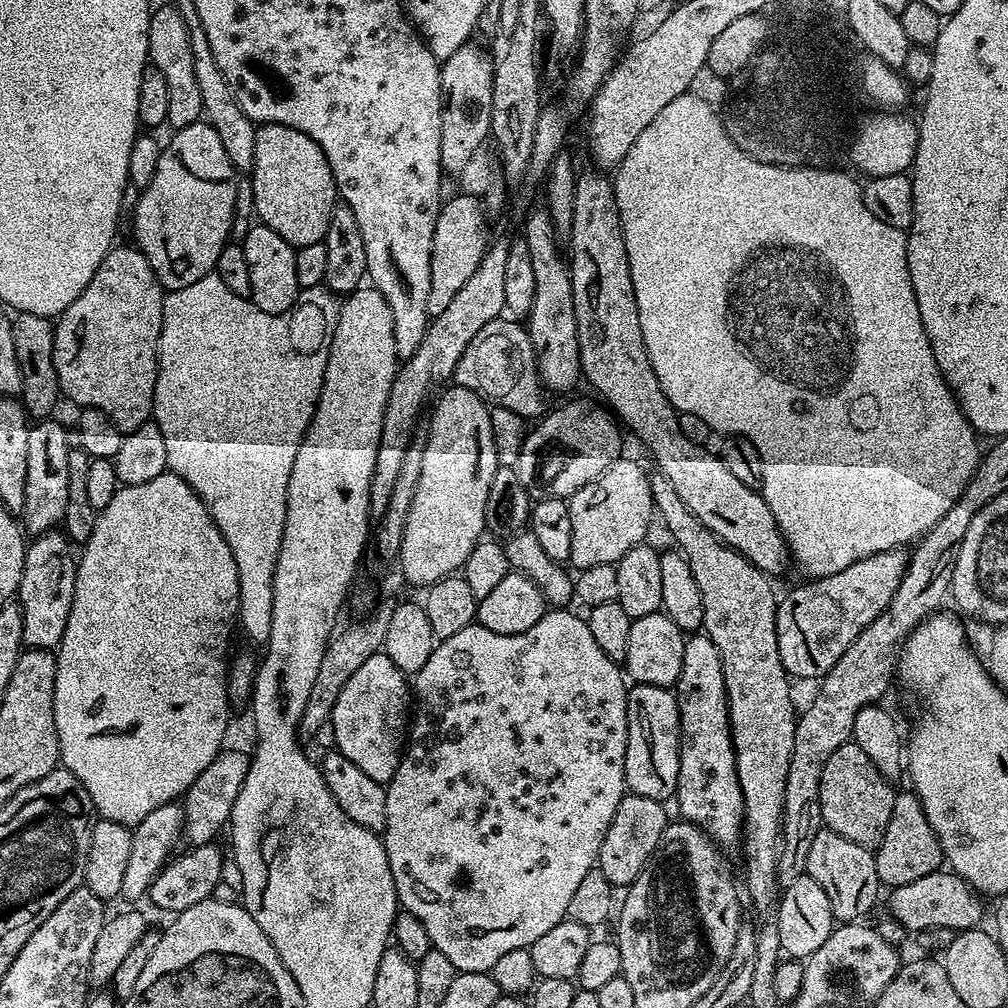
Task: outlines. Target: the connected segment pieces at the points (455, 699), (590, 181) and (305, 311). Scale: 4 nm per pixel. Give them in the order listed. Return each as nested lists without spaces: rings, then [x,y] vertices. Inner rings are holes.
[[[568,610],[545,611],[542,619],[522,634],[494,634],[494,630],[486,630],[474,622],[466,626],[466,630],[458,630],[458,634],[450,634],[450,638],[439,641],[430,658],[426,658],[426,666],[414,676],[414,719],[398,770],[386,785],[386,826],[382,839],[399,907],[418,918],[426,928],[431,947],[446,954],[457,972],[491,973],[494,962],[498,962],[502,954],[531,948],[546,930],[566,919],[570,897],[576,893],[582,878],[597,867],[606,830],[614,818],[614,810],[618,810],[618,802],[626,794],[624,763],[629,685],[624,684],[625,673],[621,665],[594,642],[587,619],[564,611]],[[463,876],[468,876],[468,884],[456,884]]]
[[[584,174],[577,175],[576,189],[574,190],[574,206],[573,206],[573,222],[570,235],[567,237],[568,244],[572,247],[572,256],[570,252],[570,271],[572,273],[572,293],[574,294],[574,318],[578,322],[578,352],[580,354],[580,371],[583,379],[588,380],[588,384],[601,396],[603,403],[614,413],[615,419],[619,421],[625,429],[627,427],[638,439],[644,443],[646,451],[652,455],[652,460],[655,471],[666,474],[666,479],[674,485],[674,491],[682,497],[682,502],[686,502],[686,506],[690,506],[690,510],[699,518],[702,523],[715,534],[723,544],[734,549],[736,552],[746,557],[747,560],[755,568],[760,569],[761,572],[767,574],[769,577],[776,578],[779,572],[784,572],[790,565],[790,553],[788,551],[788,543],[784,541],[784,535],[780,533],[778,522],[774,522],[774,514],[770,514],[770,506],[766,506],[763,496],[760,495],[757,489],[746,486],[746,482],[741,482],[734,474],[730,474],[730,466],[726,466],[726,462],[721,460],[715,451],[707,452],[703,448],[703,443],[697,442],[693,437],[687,436],[680,425],[680,413],[676,411],[676,407],[671,404],[666,398],[666,394],[662,394],[662,386],[658,382],[658,374],[654,374],[654,366],[648,357],[646,350],[646,342],[642,338],[642,322],[638,314],[638,302],[634,298],[634,282],[630,278],[630,262],[626,258],[626,242],[624,241],[624,231],[622,230],[622,222],[618,214],[618,202],[616,201],[616,189],[613,181],[608,180],[607,175],[596,174],[600,176],[584,176]]]
[[[209,274],[198,278],[198,282],[190,282],[190,286],[171,289],[164,297],[164,313],[162,314],[162,334],[160,335],[160,354],[156,361],[156,385],[152,399],[152,415],[158,430],[162,430],[162,438],[166,438],[166,462],[168,471],[178,474],[200,496],[206,506],[210,518],[218,526],[222,538],[226,538],[226,546],[230,546],[230,554],[234,554],[234,566],[238,566],[238,590],[240,591],[239,627],[259,646],[267,645],[270,638],[270,618],[274,598],[272,597],[272,579],[278,562],[278,550],[282,546],[282,530],[286,522],[286,502],[288,501],[288,483],[290,470],[294,470],[294,458],[298,454],[298,446],[308,433],[310,422],[316,413],[316,403],[322,390],[322,382],[326,374],[326,362],[330,342],[334,338],[334,330],[338,326],[341,301],[327,287],[305,288],[296,298],[296,305],[279,318],[270,318],[251,299],[230,294],[222,278]]]

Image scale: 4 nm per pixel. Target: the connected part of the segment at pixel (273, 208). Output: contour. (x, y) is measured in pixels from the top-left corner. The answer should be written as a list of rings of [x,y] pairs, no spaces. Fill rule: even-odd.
[[[262,124],[256,129],[254,138],[254,162],[250,173],[252,183],[254,216],[261,224],[265,224],[274,234],[278,234],[293,248],[319,244],[324,239],[330,226],[330,214],[336,209],[338,193],[336,183],[330,170],[330,162],[326,162],[326,154],[302,130],[294,130],[281,124]]]

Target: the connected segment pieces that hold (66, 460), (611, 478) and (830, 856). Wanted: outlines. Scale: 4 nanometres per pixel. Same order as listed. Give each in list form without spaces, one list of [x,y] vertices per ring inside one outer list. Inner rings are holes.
[[[44,418],[30,427],[30,438],[26,442],[26,502],[22,513],[22,528],[29,537],[41,536],[44,532],[53,531],[63,521],[66,514],[66,494],[70,463],[70,441],[68,432],[56,421],[56,418]]]
[[[626,458],[616,459],[600,477],[582,486],[567,501],[571,523],[569,561],[573,569],[614,564],[626,550],[645,543],[648,527],[654,524],[654,505],[649,473]]]
[[[826,827],[810,846],[810,858],[806,858],[807,875],[826,890],[826,898],[830,898],[830,910],[833,917],[840,922],[860,922],[876,904],[882,885],[878,878],[878,866],[873,849],[858,846],[858,842],[850,842],[850,838],[842,838],[842,834],[834,834]]]

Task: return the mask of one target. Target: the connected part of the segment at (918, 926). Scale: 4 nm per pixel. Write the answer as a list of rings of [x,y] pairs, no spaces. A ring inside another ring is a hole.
[[[951,870],[926,874],[926,878],[918,878],[918,882],[891,889],[887,896],[887,911],[909,934],[931,932],[934,928],[944,928],[953,934],[965,932],[967,928],[977,927],[984,916],[985,901],[981,893]]]

